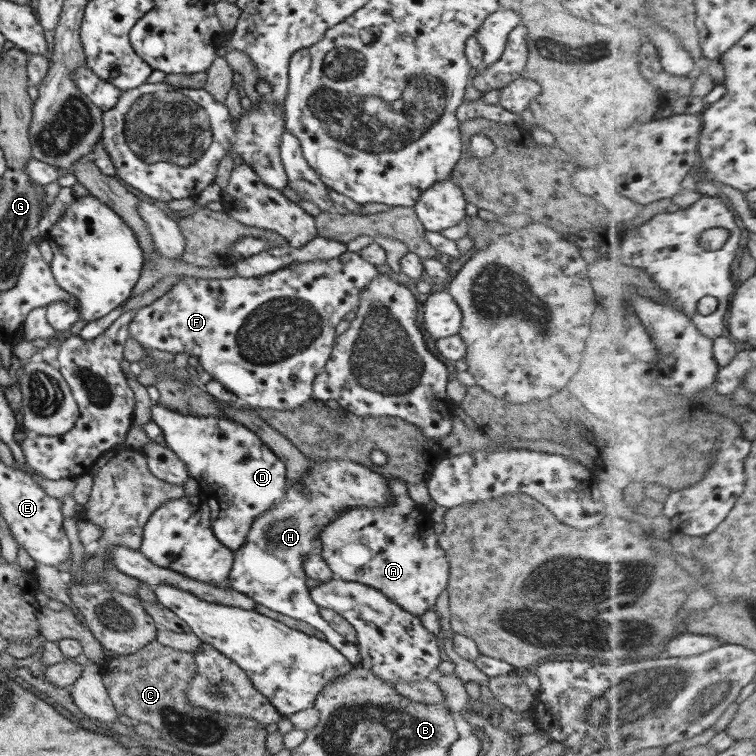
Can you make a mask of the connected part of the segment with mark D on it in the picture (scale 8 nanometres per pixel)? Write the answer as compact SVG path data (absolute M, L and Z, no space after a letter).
M154 403L151 420L162 429L162 443L186 465L191 478L199 484L200 494L210 505L210 526L215 537L230 550L238 550L246 542L256 517L283 501L288 482L284 462L252 430L226 418L182 415Z

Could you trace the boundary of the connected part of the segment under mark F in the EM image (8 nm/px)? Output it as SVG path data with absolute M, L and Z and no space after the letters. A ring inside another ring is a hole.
M346 251L342 256L331 258L330 260L314 260L312 262L300 262L292 266L284 266L280 270L265 274L264 276L254 278L242 278L236 275L232 278L205 279L182 276L163 296L156 299L148 306L144 306L135 312L134 318L131 318L129 333L130 338L140 342L145 348L156 348L156 350L165 350L166 352L178 353L186 352L188 356L197 356L204 370L210 374L212 379L218 381L231 394L237 397L237 402L244 407L270 410L292 410L298 409L302 404L312 398L312 384L318 374L323 372L324 365L330 358L333 345L337 340L336 326L342 322L344 316L352 310L356 311L360 302L360 295L365 291L366 285L369 285L380 274L376 265L370 264L358 253Z

